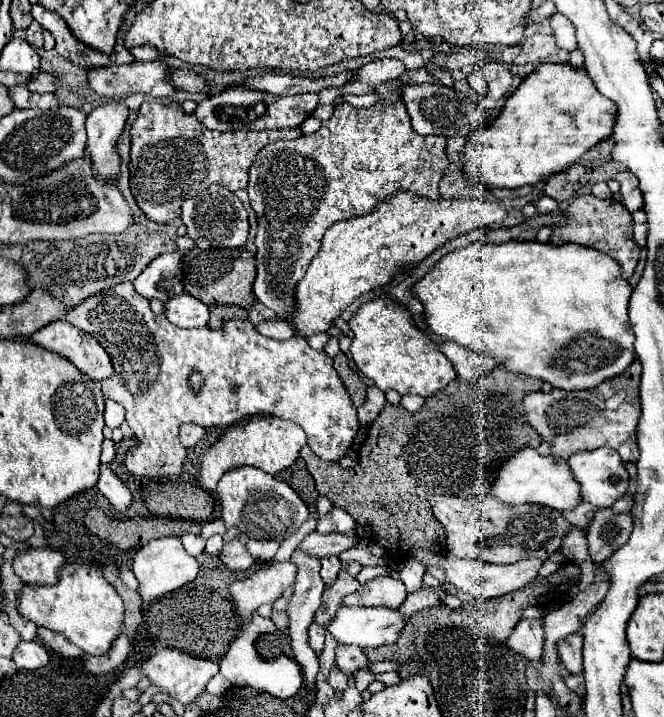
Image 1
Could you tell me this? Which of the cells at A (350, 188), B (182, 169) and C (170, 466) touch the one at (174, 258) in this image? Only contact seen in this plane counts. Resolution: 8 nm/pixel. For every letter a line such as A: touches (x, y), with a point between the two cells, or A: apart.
A: apart
B: apart
C: touches (138, 292)

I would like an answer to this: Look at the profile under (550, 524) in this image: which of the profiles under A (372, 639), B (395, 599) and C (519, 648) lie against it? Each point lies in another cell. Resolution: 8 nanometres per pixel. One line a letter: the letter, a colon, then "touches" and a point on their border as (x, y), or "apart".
A: apart
B: apart
C: apart

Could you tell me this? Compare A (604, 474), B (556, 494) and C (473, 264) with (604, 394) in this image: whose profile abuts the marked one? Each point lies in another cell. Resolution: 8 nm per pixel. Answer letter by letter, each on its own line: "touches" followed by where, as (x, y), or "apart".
A: touches (597, 448)
B: touches (558, 456)
C: touches (599, 384)

